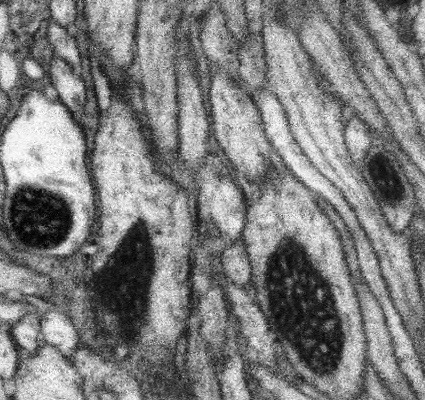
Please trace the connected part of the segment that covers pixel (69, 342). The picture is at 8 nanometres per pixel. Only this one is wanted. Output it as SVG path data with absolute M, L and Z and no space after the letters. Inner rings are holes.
M49 309L38 321L40 340L55 347L65 359L69 360L70 354L77 349L79 337L72 318Z

